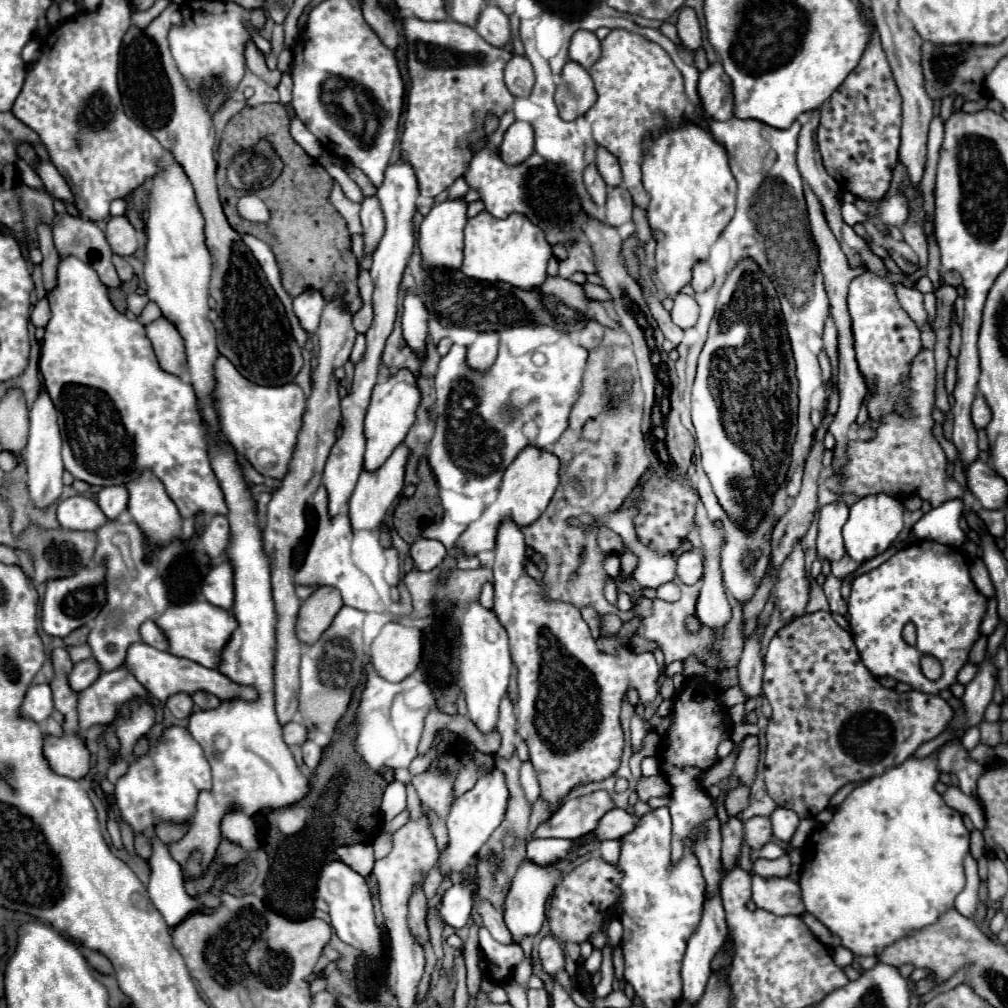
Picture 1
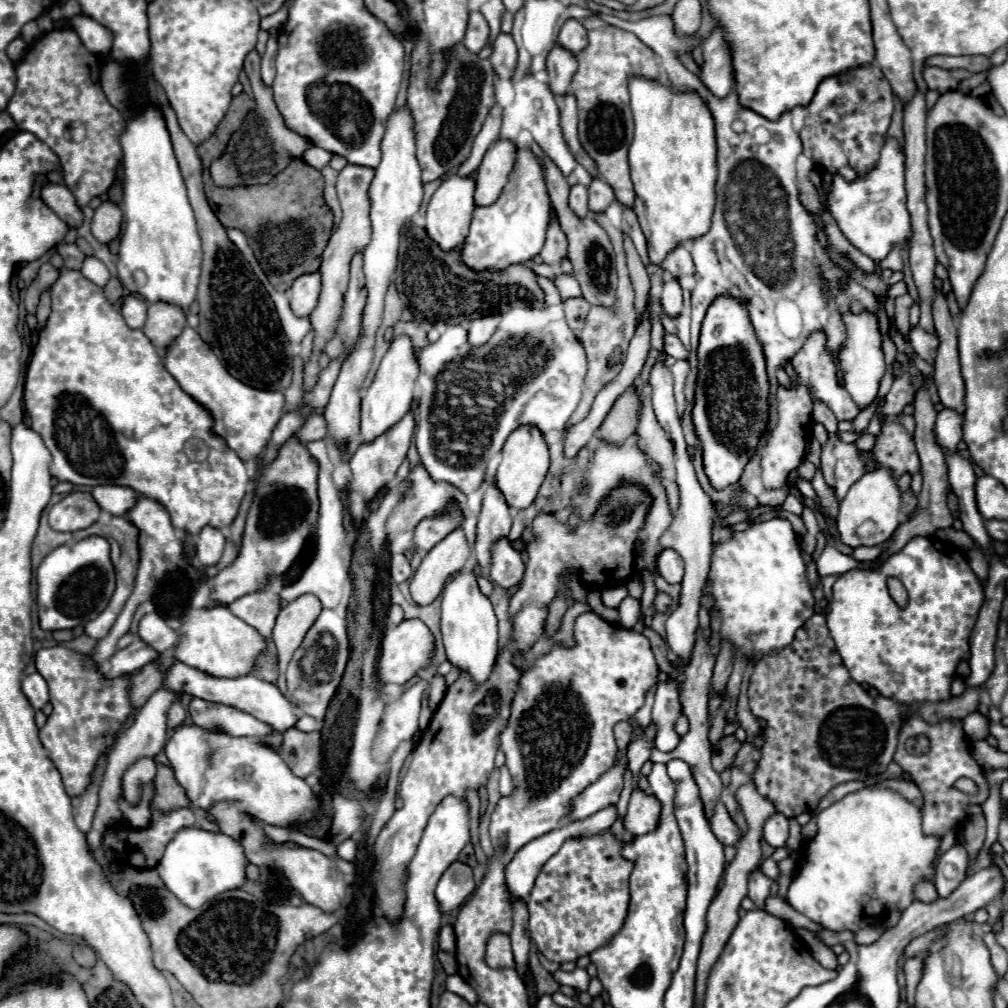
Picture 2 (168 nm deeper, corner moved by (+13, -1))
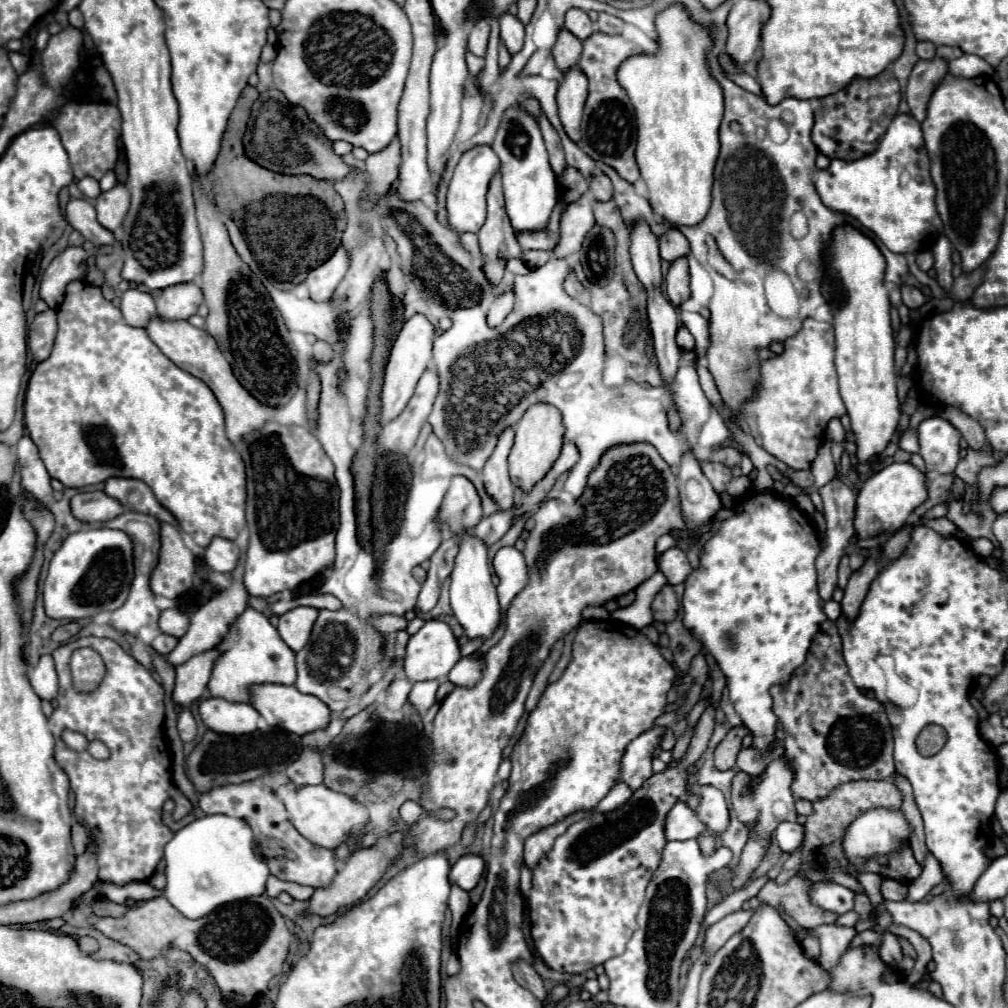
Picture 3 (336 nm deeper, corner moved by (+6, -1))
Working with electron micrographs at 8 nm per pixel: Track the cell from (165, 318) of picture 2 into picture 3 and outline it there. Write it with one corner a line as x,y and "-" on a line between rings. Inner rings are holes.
193,281
163,289
157,297
157,315
163,319
189,319
203,303
203,293

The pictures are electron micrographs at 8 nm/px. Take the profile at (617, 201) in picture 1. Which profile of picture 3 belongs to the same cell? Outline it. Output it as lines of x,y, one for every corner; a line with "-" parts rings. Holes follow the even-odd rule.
605,173
593,175
589,181
589,191
597,201
609,201
613,197
613,185
611,179

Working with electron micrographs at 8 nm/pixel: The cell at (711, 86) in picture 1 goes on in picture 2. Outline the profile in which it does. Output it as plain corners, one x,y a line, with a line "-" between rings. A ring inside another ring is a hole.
716,27
712,35
702,45
704,65
700,67
700,81
718,97
724,99
732,91
732,63
728,57
728,47
724,45
722,33

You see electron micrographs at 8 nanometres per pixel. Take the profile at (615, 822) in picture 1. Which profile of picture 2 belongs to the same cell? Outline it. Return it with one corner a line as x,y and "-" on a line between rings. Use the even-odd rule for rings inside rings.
634,787
634,793
628,805
628,813
622,817
624,829
634,837
644,835
656,827
658,813
660,813
660,805
656,805
656,799

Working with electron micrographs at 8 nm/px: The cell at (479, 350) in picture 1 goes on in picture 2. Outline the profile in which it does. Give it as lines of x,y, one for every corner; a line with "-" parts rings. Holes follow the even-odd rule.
480,317
480,321
472,321
468,327
468,341
474,347
482,347
488,343
492,333
496,331
500,323
500,317

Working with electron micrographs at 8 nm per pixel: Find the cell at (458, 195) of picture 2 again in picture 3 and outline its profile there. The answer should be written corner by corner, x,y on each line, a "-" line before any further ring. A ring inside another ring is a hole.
477,145
461,155
447,191
449,223
453,229
457,229
457,233
467,233
467,231
477,233
485,223
485,215
487,215
485,195
491,179
495,177
495,173
499,173
499,169
501,169
501,161
489,145

